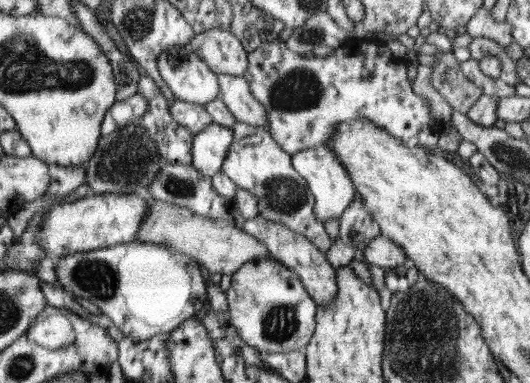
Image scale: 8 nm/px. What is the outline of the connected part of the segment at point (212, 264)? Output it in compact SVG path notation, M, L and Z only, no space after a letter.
M147 197L146 205L149 205L149 210L145 210L145 220L136 240L167 245L173 250L188 254L197 260L206 274L214 275L218 272L231 276L251 260L263 260L270 254L265 241L243 229L232 227L232 221L199 216L187 208L150 197Z

